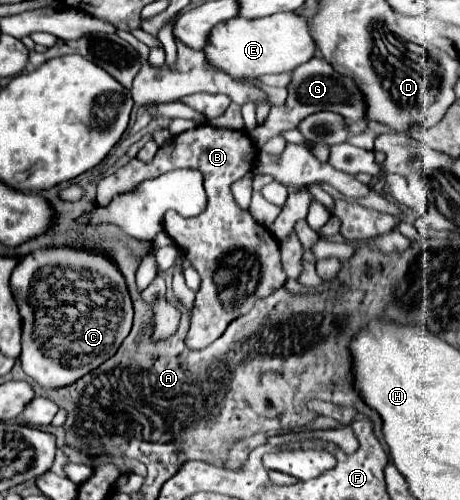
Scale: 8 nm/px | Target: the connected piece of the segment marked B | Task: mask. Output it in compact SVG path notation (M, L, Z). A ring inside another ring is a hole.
M199 125L159 147L151 163L131 159L115 173L97 181L97 203L105 207L115 195L135 189L135 183L153 179L167 171L191 167L203 173L205 191L209 197L207 209L201 215L189 219L181 217L174 210L167 211L165 215L165 233L175 241L175 245L183 251L183 257L201 277L201 287L197 291L195 309L191 315L191 329L185 337L185 345L189 349L205 349L211 345L225 333L233 319L251 311L255 297L267 297L287 281L281 269L279 243L263 225L251 217L251 213L245 213L237 207L229 189L233 181L249 173L253 153L255 145L245 131Z

